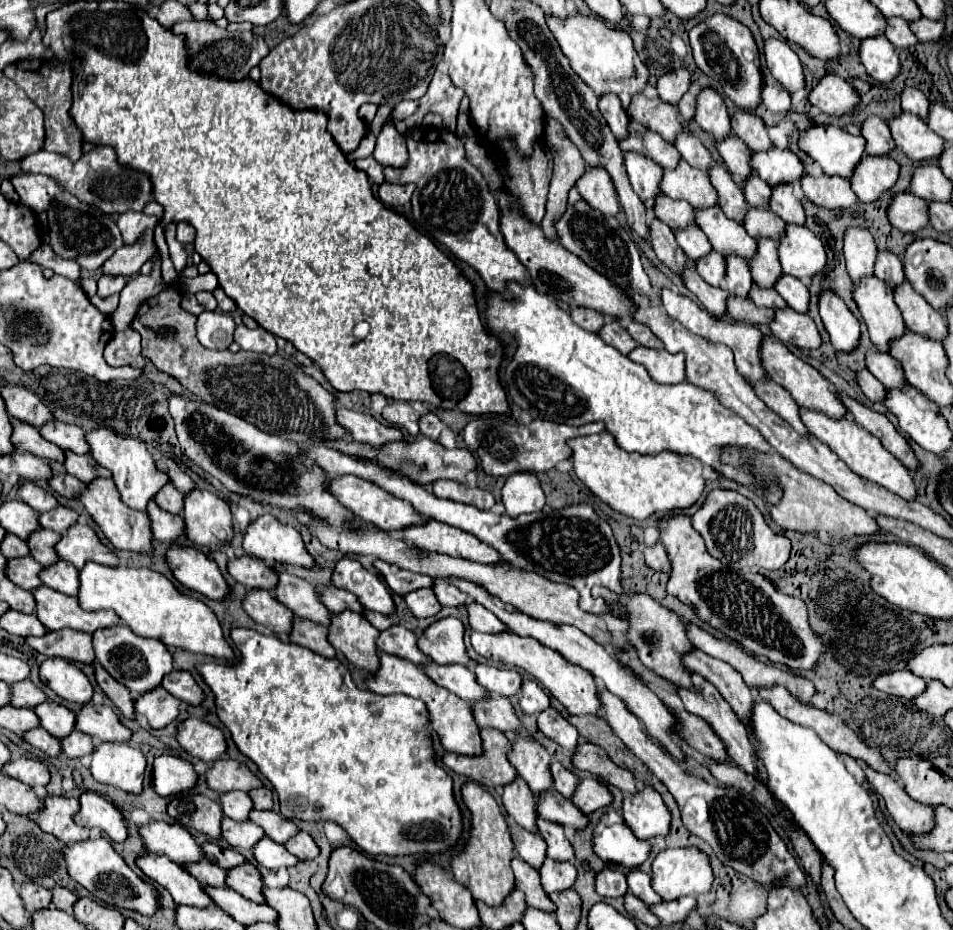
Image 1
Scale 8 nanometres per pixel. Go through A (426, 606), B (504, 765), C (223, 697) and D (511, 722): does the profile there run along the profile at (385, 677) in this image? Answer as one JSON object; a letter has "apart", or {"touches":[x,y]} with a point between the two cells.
{"A":"apart","B":{"touches":[470,754]},"C":{"touches":[409,696]},"D":{"touches":[473,716]}}

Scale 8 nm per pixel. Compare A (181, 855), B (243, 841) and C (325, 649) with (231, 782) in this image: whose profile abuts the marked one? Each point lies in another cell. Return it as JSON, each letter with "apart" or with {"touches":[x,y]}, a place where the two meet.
{"A":"apart","B":"apart","C":"apart"}

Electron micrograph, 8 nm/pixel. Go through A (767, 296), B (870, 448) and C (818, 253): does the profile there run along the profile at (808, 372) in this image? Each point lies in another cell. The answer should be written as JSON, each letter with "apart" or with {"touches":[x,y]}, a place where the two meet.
{"A":"apart","B":{"touches":[823,412]},"C":"apart"}

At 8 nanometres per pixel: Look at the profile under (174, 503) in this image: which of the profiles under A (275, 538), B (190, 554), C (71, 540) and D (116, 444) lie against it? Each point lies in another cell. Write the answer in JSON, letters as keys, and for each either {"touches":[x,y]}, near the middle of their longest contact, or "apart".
{"A":"apart","B":"apart","C":"apart","D":{"touches":[160,490]}}

